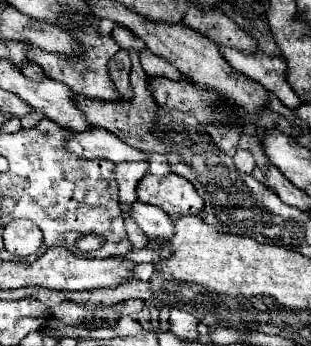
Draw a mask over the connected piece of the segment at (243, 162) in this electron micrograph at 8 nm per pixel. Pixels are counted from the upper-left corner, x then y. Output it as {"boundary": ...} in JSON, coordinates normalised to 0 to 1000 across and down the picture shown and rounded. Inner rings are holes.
{"boundary":[[[765,431],[759,436],[759,448],[752,448],[752,471],[759,471],[759,483],[772,488],[772,494],[785,494],[785,500],[810,500],[810,488],[817,488],[817,454],[797,442],[797,436],[778,436],[778,431]]]}

